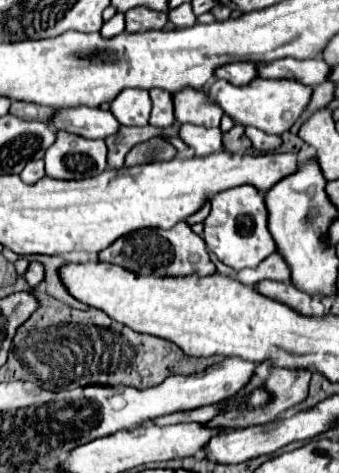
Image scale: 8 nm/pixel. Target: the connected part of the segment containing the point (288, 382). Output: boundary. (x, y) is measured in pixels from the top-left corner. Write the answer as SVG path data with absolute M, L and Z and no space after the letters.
M270 367L270 375L266 377L266 389L270 393L268 405L252 407L252 409L230 409L228 413L222 413L214 417L214 421L208 423L208 427L248 427L258 423L268 423L278 419L282 413L290 411L298 403L302 403L308 395L308 383L312 373L306 369L278 369Z

